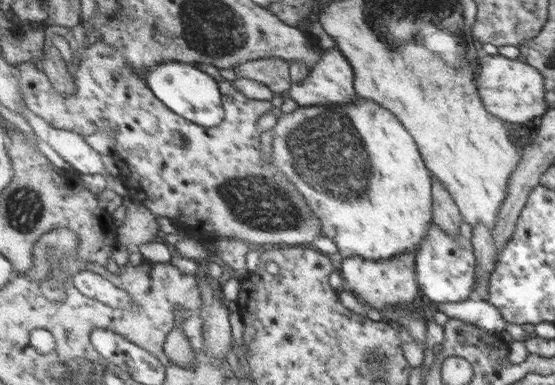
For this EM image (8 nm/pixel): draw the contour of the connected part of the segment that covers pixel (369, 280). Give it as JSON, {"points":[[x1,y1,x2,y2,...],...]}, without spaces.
{"points":[[399,254,386,260,370,260,354,255,344,258,340,265,340,274,346,289,357,294,361,301,375,309,375,311,387,311,395,305,415,305,415,299,419,297,417,278,416,254]]}

